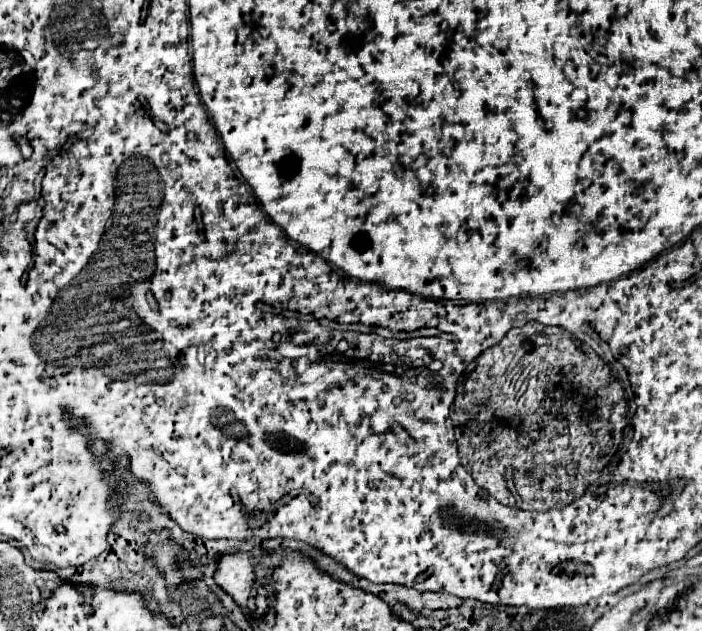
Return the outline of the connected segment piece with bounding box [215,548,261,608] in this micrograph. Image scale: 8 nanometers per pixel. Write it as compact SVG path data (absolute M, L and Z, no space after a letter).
M261 548L249 552L249 554L227 554L219 560L217 572L215 572L215 582L233 596L233 600L241 606L247 608L249 592L253 590L255 584L255 566L251 566L251 554L259 556Z

